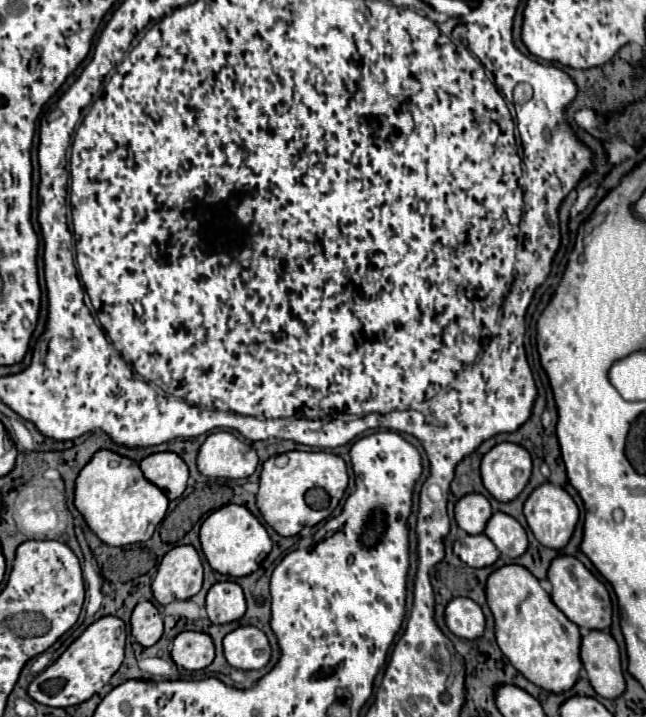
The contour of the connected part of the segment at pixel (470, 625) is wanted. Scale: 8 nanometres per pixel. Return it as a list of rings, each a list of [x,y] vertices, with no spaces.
[[[453,598],[445,608],[447,628],[465,640],[473,640],[483,636],[485,616],[477,602],[469,598]]]

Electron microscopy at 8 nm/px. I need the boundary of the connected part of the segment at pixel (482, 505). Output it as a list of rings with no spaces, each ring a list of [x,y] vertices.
[[[465,494],[455,504],[455,520],[467,534],[481,534],[491,514],[489,500],[483,494]]]

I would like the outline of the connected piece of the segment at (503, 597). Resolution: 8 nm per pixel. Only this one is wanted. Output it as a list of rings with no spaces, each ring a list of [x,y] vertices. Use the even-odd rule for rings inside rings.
[[[505,564],[493,570],[485,586],[487,604],[495,618],[495,636],[501,652],[533,684],[549,690],[569,690],[581,668],[581,632],[549,598],[539,580],[519,564]]]

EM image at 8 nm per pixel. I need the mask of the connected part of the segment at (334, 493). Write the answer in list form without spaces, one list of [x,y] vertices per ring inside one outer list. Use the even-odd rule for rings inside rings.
[[[291,450],[287,456],[289,462],[285,466],[277,466],[273,458],[263,462],[259,474],[257,508],[277,534],[295,536],[303,526],[315,526],[333,514],[343,498],[349,476],[343,458],[333,452]]]

